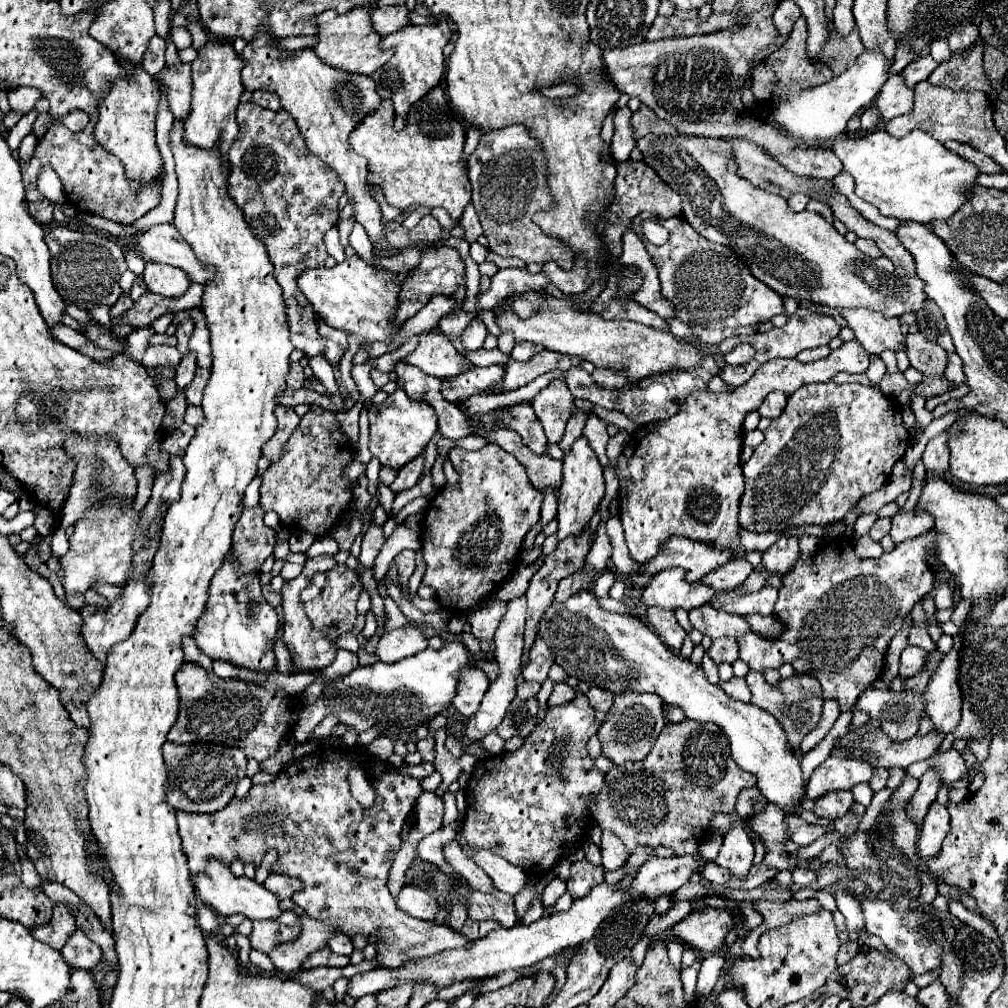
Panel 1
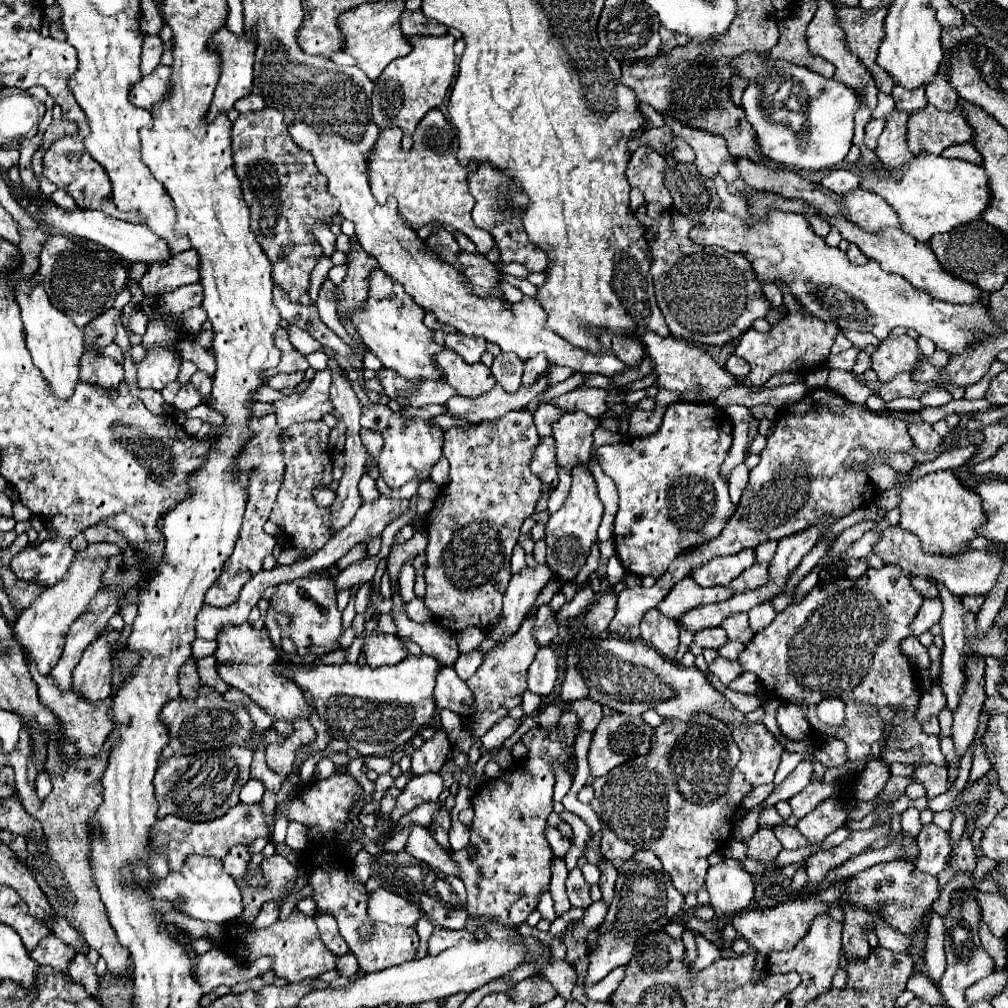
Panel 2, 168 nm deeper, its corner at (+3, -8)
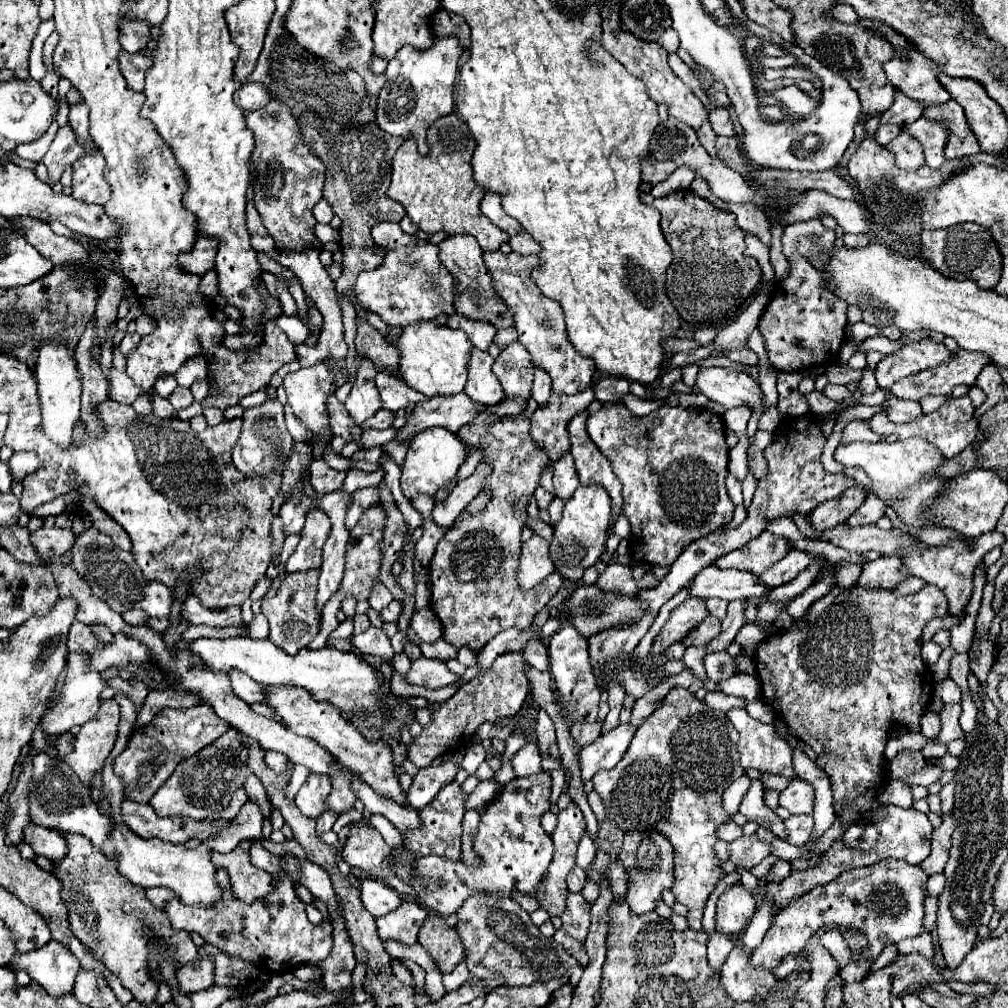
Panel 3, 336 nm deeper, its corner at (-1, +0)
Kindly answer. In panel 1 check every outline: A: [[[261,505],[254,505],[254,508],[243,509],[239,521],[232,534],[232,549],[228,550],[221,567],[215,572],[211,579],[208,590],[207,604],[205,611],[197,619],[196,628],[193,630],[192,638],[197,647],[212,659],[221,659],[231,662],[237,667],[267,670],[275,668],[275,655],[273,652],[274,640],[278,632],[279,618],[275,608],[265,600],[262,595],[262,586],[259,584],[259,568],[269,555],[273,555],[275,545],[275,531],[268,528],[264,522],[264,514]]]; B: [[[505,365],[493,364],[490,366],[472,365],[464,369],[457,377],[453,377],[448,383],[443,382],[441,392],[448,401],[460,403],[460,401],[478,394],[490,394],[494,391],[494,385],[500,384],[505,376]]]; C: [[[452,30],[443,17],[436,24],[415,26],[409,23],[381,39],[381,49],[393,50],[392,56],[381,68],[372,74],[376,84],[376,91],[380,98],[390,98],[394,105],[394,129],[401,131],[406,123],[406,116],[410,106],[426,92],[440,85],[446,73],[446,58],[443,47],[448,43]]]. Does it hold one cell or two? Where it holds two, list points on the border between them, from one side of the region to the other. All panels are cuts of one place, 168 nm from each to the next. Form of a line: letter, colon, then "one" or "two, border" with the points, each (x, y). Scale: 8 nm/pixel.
A: two, border (232, 549), (231, 551), (237, 561), (238, 568), (243, 573), (257, 570)
B: one
C: one

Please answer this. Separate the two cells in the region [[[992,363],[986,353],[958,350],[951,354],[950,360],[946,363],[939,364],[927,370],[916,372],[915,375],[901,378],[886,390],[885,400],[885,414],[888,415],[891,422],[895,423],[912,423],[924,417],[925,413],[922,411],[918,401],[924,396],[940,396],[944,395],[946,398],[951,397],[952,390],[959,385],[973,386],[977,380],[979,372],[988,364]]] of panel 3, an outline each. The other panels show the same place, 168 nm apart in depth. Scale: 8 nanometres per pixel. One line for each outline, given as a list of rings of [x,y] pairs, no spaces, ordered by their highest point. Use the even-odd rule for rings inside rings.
[[[958,350],[951,354],[950,360],[946,363],[939,364],[933,368],[927,368],[927,370],[921,370],[916,372],[915,375],[906,376],[901,378],[892,386],[887,388],[886,392],[890,395],[896,396],[898,399],[919,401],[924,396],[940,396],[944,395],[946,398],[951,397],[952,390],[959,385],[973,386],[977,380],[979,372],[988,364],[992,363],[986,353]]]
[[[886,392],[885,414],[888,415],[891,422],[895,423],[912,423],[924,417],[918,401],[898,399],[894,395]]]

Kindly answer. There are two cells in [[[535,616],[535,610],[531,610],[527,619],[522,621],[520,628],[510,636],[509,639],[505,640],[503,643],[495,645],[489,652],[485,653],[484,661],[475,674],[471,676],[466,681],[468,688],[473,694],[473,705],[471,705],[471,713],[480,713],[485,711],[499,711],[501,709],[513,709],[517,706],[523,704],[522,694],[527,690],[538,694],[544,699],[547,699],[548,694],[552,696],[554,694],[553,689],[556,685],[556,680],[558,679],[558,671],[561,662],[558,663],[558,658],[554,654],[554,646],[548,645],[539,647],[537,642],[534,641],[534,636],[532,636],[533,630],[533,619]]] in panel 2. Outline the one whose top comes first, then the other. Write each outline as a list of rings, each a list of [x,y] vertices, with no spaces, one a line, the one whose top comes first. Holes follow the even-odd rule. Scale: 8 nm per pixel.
[[[531,610],[520,628],[503,643],[495,645],[485,653],[484,661],[475,674],[466,681],[473,694],[471,713],[513,709],[523,704],[522,694],[528,690],[528,667],[536,657],[539,646],[532,636],[535,610]]]
[[[552,645],[539,647],[536,657],[528,667],[528,690],[544,699],[547,699],[548,694],[554,694],[553,689],[559,677],[561,662],[558,663],[553,648]]]

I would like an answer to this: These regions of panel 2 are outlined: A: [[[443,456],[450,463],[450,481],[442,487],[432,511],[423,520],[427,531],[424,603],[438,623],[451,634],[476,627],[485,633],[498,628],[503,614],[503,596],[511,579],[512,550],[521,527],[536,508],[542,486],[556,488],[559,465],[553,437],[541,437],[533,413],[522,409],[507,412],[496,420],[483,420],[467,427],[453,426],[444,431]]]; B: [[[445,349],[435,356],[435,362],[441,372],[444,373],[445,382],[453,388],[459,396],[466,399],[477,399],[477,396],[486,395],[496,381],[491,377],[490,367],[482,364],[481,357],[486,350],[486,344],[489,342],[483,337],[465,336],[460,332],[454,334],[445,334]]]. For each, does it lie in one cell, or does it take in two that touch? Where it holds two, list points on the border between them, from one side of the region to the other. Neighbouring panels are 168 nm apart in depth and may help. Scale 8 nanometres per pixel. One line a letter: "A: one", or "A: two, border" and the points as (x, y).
A: two, border (540, 436), (531, 459), (530, 469), (543, 484)
B: two, border (445, 347), (453, 349), (469, 363), (480, 361)

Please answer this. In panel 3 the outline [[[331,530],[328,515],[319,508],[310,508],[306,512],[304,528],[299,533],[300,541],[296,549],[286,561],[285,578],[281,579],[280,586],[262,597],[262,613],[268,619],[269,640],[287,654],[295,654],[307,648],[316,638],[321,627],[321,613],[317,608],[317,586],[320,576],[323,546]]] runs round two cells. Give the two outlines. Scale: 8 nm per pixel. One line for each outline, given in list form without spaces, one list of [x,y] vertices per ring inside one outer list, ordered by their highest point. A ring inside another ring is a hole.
[[[317,507],[310,508],[306,512],[304,528],[299,533],[300,541],[286,561],[285,571],[294,573],[321,568],[323,546],[330,530],[328,515]]]
[[[310,569],[286,574],[280,586],[262,597],[262,613],[268,619],[269,640],[287,654],[295,654],[307,648],[316,638],[321,627],[321,613],[317,608],[317,586],[320,576],[319,569]]]

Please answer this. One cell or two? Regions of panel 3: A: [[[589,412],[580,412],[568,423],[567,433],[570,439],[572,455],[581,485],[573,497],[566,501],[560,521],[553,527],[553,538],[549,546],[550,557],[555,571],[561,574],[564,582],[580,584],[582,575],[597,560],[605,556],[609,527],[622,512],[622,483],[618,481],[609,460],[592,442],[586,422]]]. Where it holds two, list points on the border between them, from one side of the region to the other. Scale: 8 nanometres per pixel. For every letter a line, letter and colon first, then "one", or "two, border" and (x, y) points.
A: two, border (581, 485), (595, 482), (605, 489), (610, 498), (610, 523)

